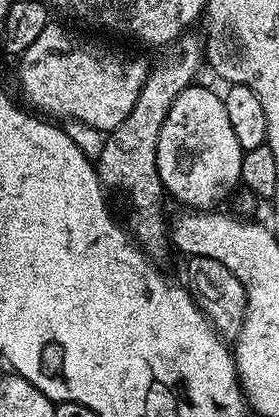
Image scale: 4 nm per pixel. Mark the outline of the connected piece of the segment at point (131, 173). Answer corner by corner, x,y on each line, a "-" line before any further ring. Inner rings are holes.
187,32
173,43
170,55
157,67
151,69
150,75
146,77
144,88
140,88
140,96
136,96
136,104
132,104
132,112
120,120
120,124
115,130
109,131
105,135
106,143
102,146
102,151
96,157
96,176
102,181
103,187
114,194
118,194
118,202
122,205
122,210
130,214
130,226
132,238
135,243
151,259
162,258
166,254
166,249
171,249
172,243
168,233
168,218
162,215
162,198
164,191
162,181
158,175
158,141
160,140
160,128
164,128
164,120
168,116
168,108
172,108
172,100
184,92
184,88
195,85
198,69
204,66
204,42
198,38
194,32

